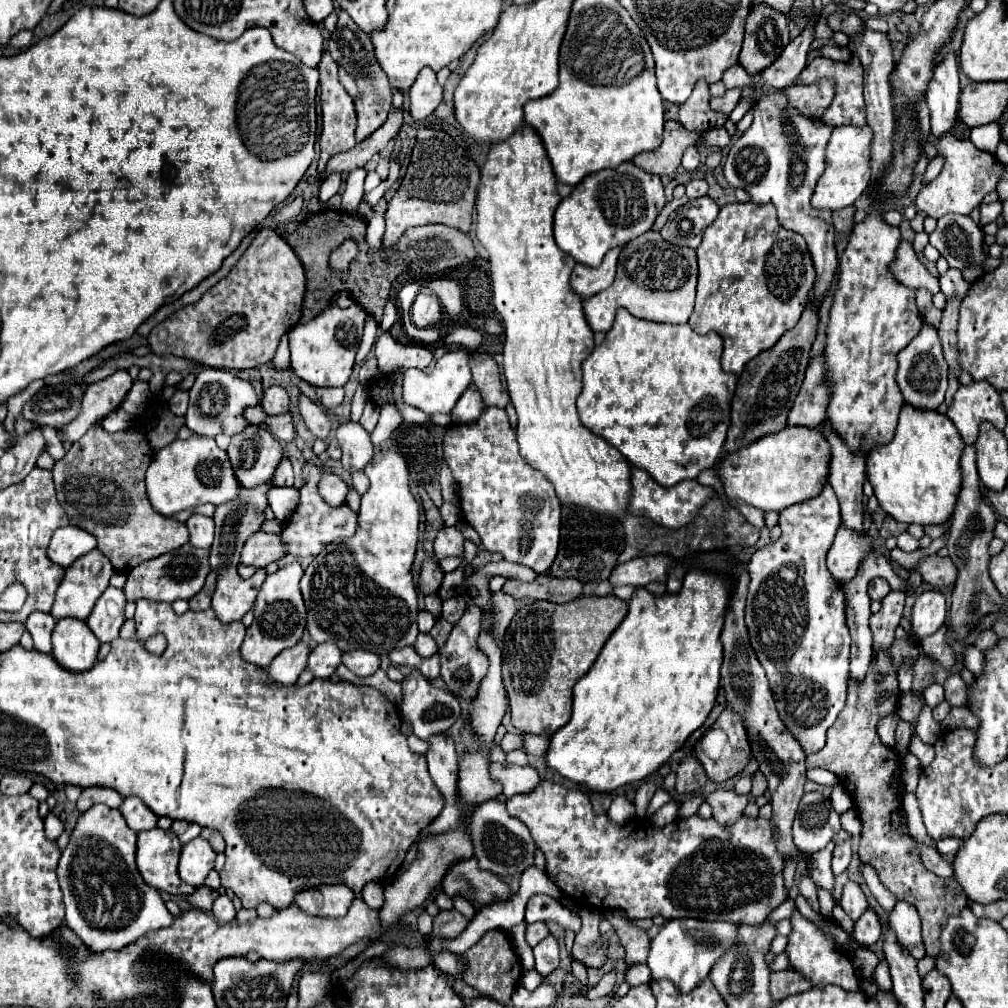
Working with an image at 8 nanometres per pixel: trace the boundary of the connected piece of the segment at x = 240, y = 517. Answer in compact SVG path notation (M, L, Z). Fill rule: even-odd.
M272 481L260 487L254 487L254 489L244 489L244 495L240 495L240 499L234 499L232 503L224 503L216 507L216 515L214 515L216 535L210 547L210 567L212 571L218 573L218 581L216 581L216 591L212 595L212 609L222 623L242 619L254 607L258 591L268 577L264 569L258 569L258 573L254 573L250 579L242 579L238 575L238 557L240 557L240 549L246 543L246 539L252 533L256 533L264 521L264 507L268 505L266 491L270 487L272 487Z

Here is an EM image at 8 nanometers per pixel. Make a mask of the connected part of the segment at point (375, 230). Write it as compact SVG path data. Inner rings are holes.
M374 213L366 231L366 243L374 253L382 249L382 235L384 235L384 217L382 213Z

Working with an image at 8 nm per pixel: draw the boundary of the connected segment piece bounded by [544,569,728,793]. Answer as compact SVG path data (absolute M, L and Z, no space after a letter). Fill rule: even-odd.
M688 571L682 583L682 589L678 595L664 595L664 597L654 597L650 595L644 587L638 587L636 593L632 595L630 603L628 603L628 615L624 617L624 621L614 629L614 633L608 637L606 645L602 647L598 659L594 661L594 665L590 667L590 671L580 677L574 685L574 711L572 711L572 719L568 721L568 725L564 725L562 729L558 729L552 737L550 737L550 745L544 753L544 763L550 771L558 773L564 779L570 779L574 785L584 787L586 791L616 791L618 787L626 785L626 783L636 783L646 779L650 773L654 773L658 767L662 767L672 753L676 753L684 741L690 737L692 731L696 731L706 717L710 715L714 701L716 701L716 693L718 693L718 685L720 685L720 665L722 665L722 643L720 643L720 631L724 625L724 611L728 607L728 587L724 589L724 579L716 579L716 575L708 575L706 571Z

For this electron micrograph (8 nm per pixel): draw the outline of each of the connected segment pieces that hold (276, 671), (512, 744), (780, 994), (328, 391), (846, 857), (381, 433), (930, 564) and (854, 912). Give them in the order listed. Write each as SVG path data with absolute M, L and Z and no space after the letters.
M296 643L296 647L284 649L266 667L268 677L276 685L294 685L298 675L304 671L304 661L308 659L308 653L310 653L310 647L304 643Z
M506 733L501 741L500 747L505 752L512 751L512 749L522 749L522 739L520 739L520 735Z
M784 969L784 971L778 971L778 973L770 975L772 1003L778 1003L784 997L790 997L790 995L796 995L796 993L802 993L802 991L808 991L808 989L810 989L808 979L804 979L794 969Z
M318 387L316 389L316 399L322 407L334 409L342 403L344 399L344 389L342 387Z
M838 843L836 845L836 851L834 851L834 857L832 857L832 875L840 875L846 871L846 867L850 865L850 843Z
M384 405L380 409L380 419L378 419L378 425L376 429L370 433L370 439L374 445L382 445L390 435L392 431L402 423L402 417L398 413L398 409L394 405Z
M938 555L922 557L916 567L920 569L922 579L934 587L948 587L948 585L952 587L958 579L958 567L948 557Z
M848 881L848 883L844 885L844 893L842 893L842 899L840 899L840 907L842 907L854 921L864 913L864 909L868 907L868 901L858 883Z

